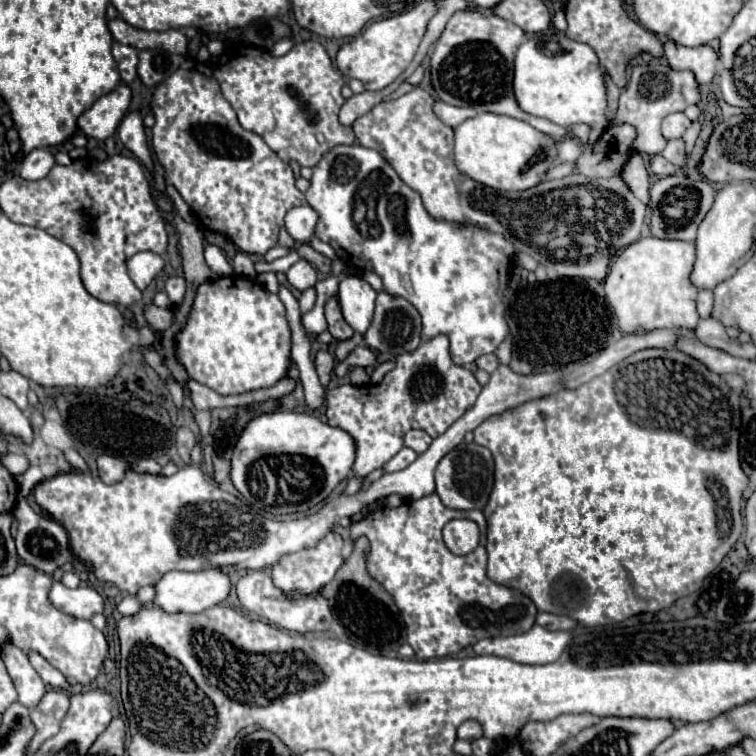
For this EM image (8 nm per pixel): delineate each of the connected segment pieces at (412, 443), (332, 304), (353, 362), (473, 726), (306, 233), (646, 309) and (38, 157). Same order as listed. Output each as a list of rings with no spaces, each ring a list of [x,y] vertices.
[[[409,430],[404,437],[404,445],[415,450],[417,454],[423,454],[432,441],[433,438],[425,434],[425,430]]]
[[[331,298],[325,304],[325,318],[327,318],[329,332],[333,334],[333,338],[337,338],[337,340],[349,340],[355,334],[355,330],[343,318],[343,314],[339,310],[339,304],[337,304],[337,298]]]
[[[361,344],[361,346],[357,346],[349,356],[347,356],[347,360],[343,362],[343,364],[339,364],[339,370],[337,370],[337,366],[335,366],[335,374],[337,374],[337,378],[343,378],[345,374],[347,374],[347,368],[349,366],[375,366],[377,364],[377,356],[375,356],[375,352],[369,348],[369,346],[365,346],[365,344]]]
[[[467,720],[467,722],[463,722],[463,724],[459,726],[457,736],[463,738],[463,740],[475,740],[475,738],[481,738],[481,736],[483,736],[483,728],[481,728],[481,724],[475,722],[475,720]]]
[[[311,206],[291,208],[285,216],[285,228],[295,242],[307,242],[313,238],[317,224],[317,212]]]
[[[645,236],[621,250],[621,254],[613,258],[605,278],[605,296],[617,316],[619,330],[623,334],[635,334],[657,328],[695,328],[699,322],[695,310],[697,288],[689,282],[693,262],[693,242]]]
[[[47,148],[33,150],[21,164],[21,178],[25,180],[41,180],[55,166],[55,156]]]

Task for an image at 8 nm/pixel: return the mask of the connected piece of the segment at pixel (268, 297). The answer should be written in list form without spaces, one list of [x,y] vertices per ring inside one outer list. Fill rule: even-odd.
[[[245,276],[203,282],[195,292],[185,326],[175,334],[175,350],[189,378],[221,396],[269,388],[287,374],[291,356],[285,306],[277,294],[267,292],[261,284]]]

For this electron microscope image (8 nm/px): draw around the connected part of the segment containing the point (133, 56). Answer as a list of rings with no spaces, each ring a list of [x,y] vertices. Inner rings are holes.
[[[113,42],[113,58],[119,66],[121,80],[129,84],[137,76],[137,50],[133,46]]]

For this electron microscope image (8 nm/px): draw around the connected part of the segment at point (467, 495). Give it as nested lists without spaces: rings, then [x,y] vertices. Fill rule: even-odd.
[[[461,442],[457,448],[453,448],[449,454],[445,454],[435,468],[435,492],[439,494],[441,502],[447,508],[483,510],[491,488],[493,488],[493,456],[481,444]]]

